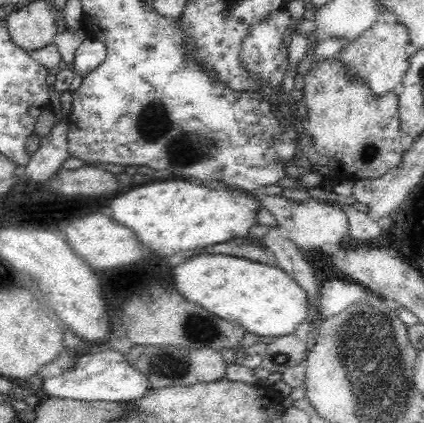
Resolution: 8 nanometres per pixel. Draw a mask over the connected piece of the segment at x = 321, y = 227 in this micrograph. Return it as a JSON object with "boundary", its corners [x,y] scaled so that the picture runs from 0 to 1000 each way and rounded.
{"boundary":[[[550,444],[552,449],[561,449],[564,456],[575,454],[583,463],[594,463],[620,492],[630,492],[644,511],[651,515],[651,525],[658,527],[667,544],[679,548],[677,560],[703,589],[710,591],[733,591],[733,596],[743,596],[743,591],[757,591],[767,577],[800,577],[804,572],[804,563],[809,563],[809,553],[818,548],[818,513],[814,499],[800,489],[767,485],[764,480],[752,480],[741,470],[731,475],[719,475],[717,480],[696,480],[693,475],[684,475],[660,466],[658,461],[616,461],[616,459],[594,459],[592,452],[573,452],[564,444]]]}

